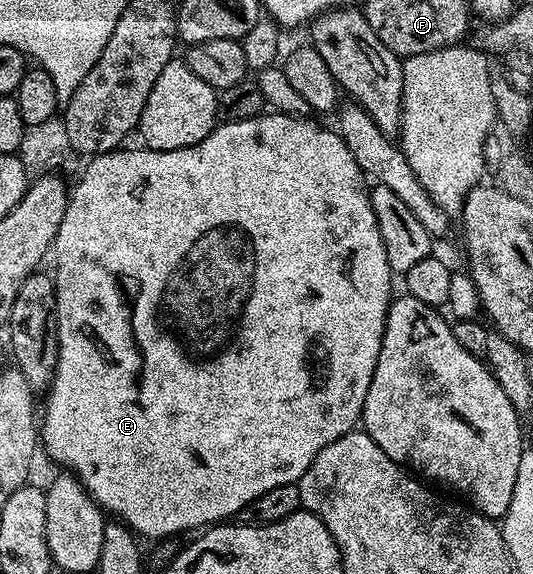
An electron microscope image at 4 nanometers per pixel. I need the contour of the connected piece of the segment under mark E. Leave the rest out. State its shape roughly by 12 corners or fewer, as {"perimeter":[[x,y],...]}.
{"perimeter":[[338,130],[94,156],[41,443],[167,539],[356,430]]}

